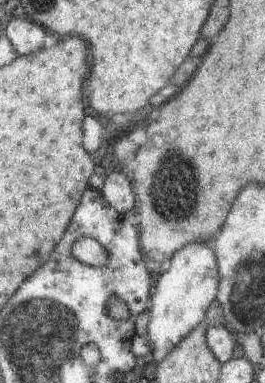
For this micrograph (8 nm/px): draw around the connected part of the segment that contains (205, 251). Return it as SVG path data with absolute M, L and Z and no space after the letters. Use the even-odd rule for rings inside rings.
M194 241L182 245L164 264L160 276L155 278L157 283L151 296L147 335L153 345L156 364L163 361L194 327L204 325L207 328L206 311L217 298L220 280L213 242Z

